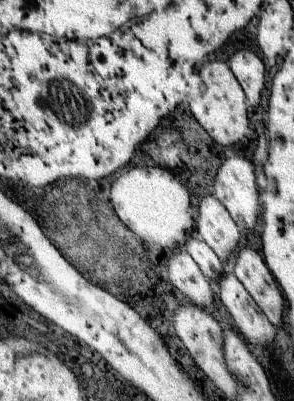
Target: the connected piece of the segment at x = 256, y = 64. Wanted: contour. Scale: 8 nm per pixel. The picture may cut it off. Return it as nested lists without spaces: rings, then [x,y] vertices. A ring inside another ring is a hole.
[[[240,50],[236,52],[230,62],[228,62],[230,70],[234,72],[234,76],[238,78],[242,90],[246,92],[248,104],[256,106],[262,100],[262,90],[266,86],[266,68],[264,62],[250,50]]]

